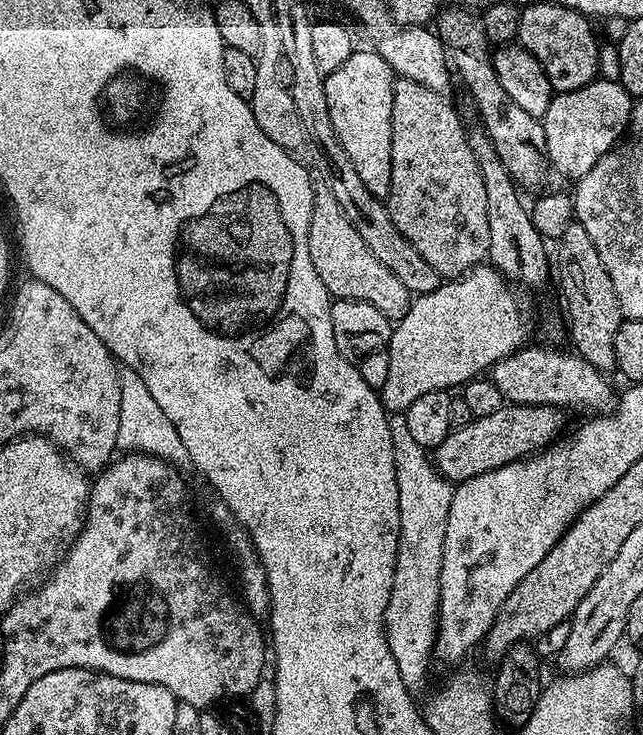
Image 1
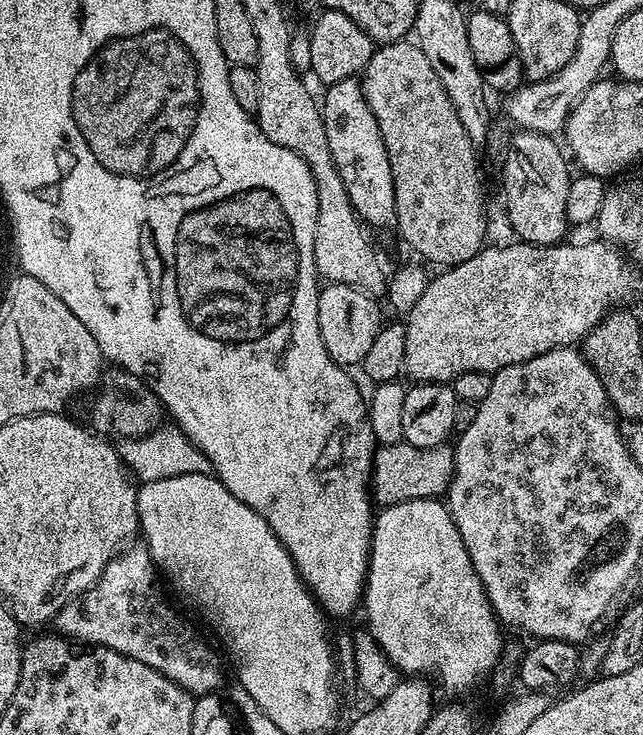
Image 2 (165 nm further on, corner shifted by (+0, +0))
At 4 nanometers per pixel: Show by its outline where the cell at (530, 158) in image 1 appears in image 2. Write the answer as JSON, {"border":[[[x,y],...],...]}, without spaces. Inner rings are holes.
{"border":[[[513,131],[508,153],[504,156],[504,208],[508,211],[508,224],[516,231],[515,239],[525,244],[559,244],[570,231],[566,218],[566,194],[570,194],[573,173],[568,172],[569,161],[565,153],[546,132]]]}

